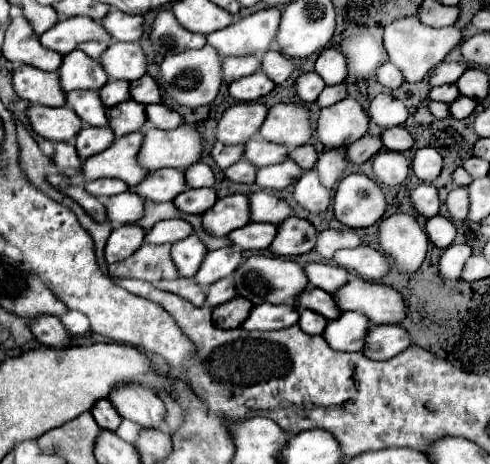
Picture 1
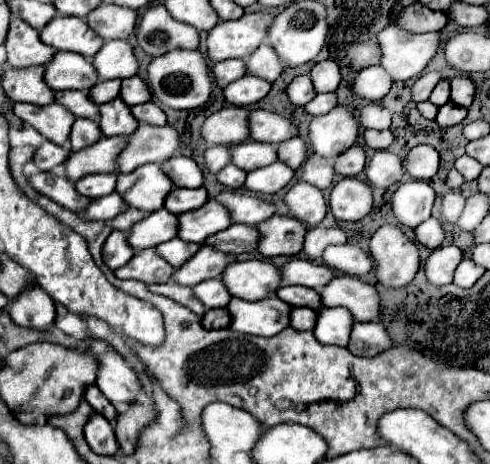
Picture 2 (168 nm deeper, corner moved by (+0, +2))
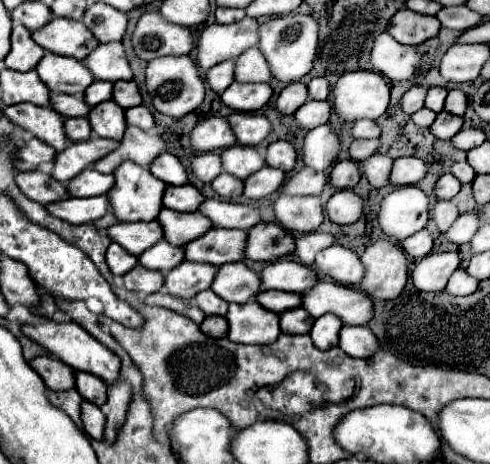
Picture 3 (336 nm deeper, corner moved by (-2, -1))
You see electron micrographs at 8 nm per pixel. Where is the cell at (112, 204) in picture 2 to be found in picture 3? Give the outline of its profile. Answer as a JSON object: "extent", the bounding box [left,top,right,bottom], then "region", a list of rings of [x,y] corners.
{"extent":[46,196,112,224],"region":[[[92,196],[92,198],[68,198],[62,202],[54,202],[46,206],[50,214],[56,218],[64,218],[70,224],[88,224],[100,220],[104,214],[112,210],[108,196]]]}

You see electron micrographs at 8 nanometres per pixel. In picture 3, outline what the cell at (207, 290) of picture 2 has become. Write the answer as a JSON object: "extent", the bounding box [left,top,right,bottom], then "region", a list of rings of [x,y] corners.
{"extent":[194,290,228,316],"region":[[[202,290],[194,296],[196,306],[206,314],[206,316],[224,316],[228,310],[228,302],[222,300],[218,294],[214,294],[212,290]]]}

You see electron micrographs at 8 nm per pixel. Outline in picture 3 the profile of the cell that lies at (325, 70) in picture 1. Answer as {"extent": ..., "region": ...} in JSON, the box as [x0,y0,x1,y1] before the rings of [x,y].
{"extent":[308,76,330,100],"region":[[[318,76],[318,78],[312,78],[310,84],[308,84],[308,94],[312,100],[326,100],[328,94],[330,94],[330,84],[324,76]]]}

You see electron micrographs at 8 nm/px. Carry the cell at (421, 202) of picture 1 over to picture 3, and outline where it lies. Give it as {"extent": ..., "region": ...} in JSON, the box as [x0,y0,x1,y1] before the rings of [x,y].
{"extent":[378,186,430,240],"region":[[[402,186],[382,200],[378,222],[388,236],[404,240],[426,226],[428,212],[430,202],[426,192],[418,186]]]}

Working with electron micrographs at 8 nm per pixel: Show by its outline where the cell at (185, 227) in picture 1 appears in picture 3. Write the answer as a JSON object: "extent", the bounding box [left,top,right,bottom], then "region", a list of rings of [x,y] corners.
{"extent":[108,220,164,256],"region":[[[158,220],[152,222],[120,222],[110,226],[108,236],[118,242],[122,248],[126,248],[130,254],[140,256],[144,250],[154,246],[164,238],[162,226]]]}

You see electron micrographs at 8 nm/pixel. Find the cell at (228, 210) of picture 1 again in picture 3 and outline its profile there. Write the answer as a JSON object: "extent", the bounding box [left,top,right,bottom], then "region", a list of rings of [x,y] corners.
{"extent":[158,208,214,246],"region":[[[162,208],[158,220],[162,222],[164,240],[168,240],[172,246],[186,246],[188,242],[204,236],[206,230],[214,228],[212,220],[200,212],[182,214],[170,208]]]}

